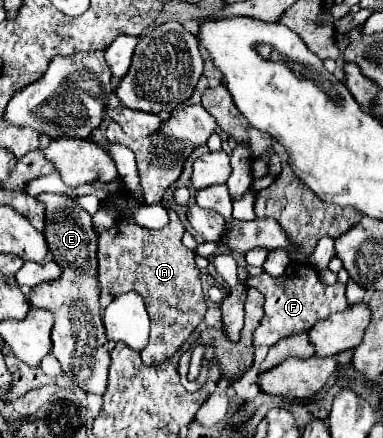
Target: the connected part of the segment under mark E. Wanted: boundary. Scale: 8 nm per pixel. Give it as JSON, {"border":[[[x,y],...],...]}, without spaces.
{"border":[[[42,193],[38,195],[38,199],[46,203],[48,211],[44,235],[48,239],[54,261],[58,261],[64,267],[64,273],[56,281],[48,281],[34,287],[30,303],[32,307],[42,307],[52,311],[56,321],[66,321],[66,323],[54,323],[52,327],[52,355],[60,361],[64,373],[84,391],[104,395],[108,387],[110,353],[108,353],[108,339],[104,337],[102,329],[100,303],[98,303],[100,299],[100,287],[96,279],[98,239],[96,233],[92,231],[92,215],[82,211],[64,195]]]}

